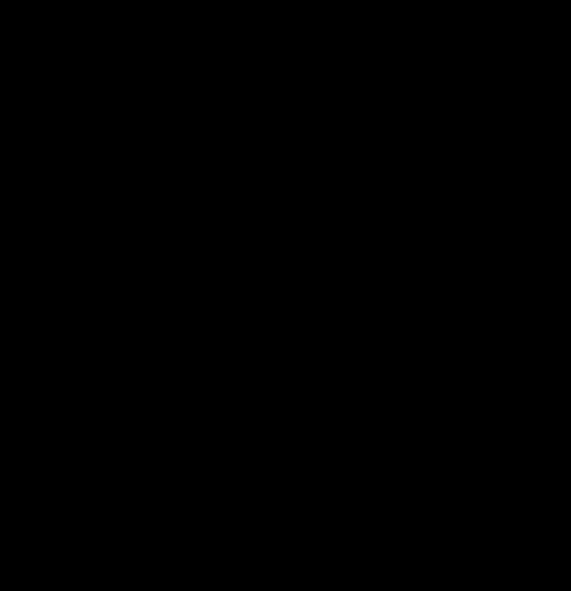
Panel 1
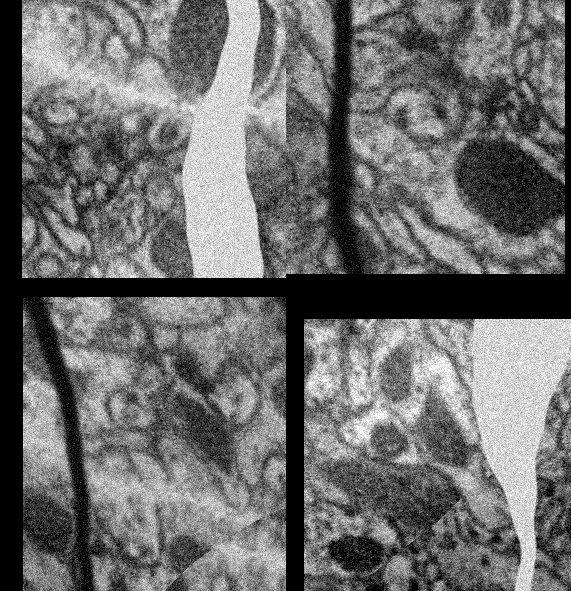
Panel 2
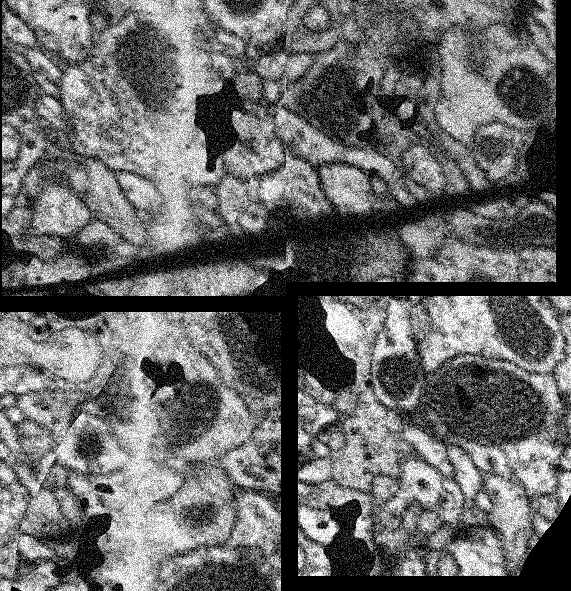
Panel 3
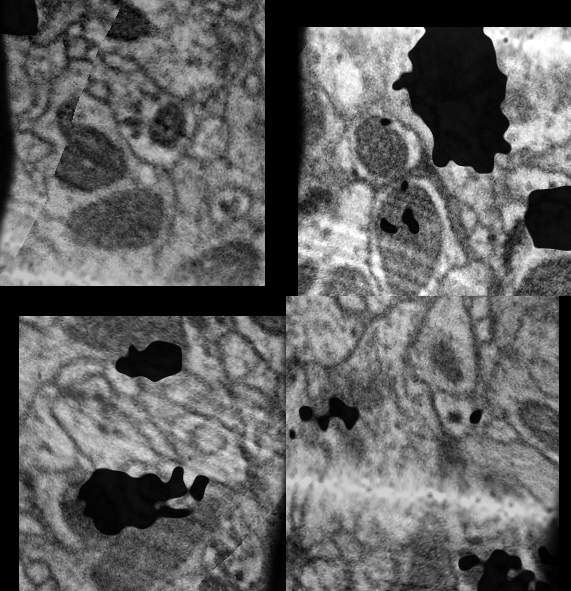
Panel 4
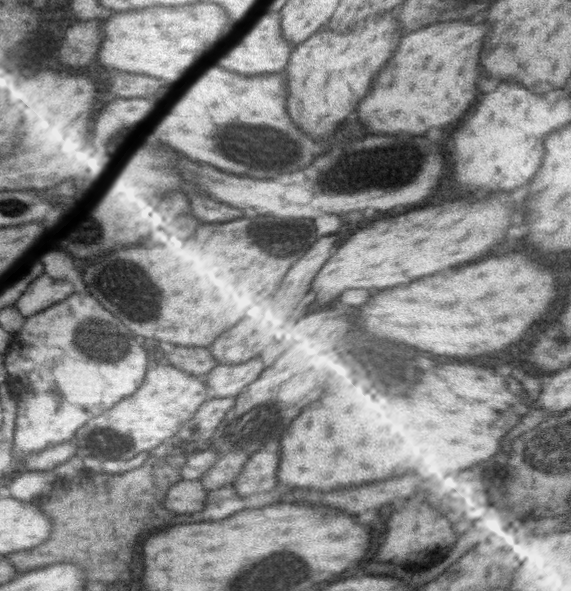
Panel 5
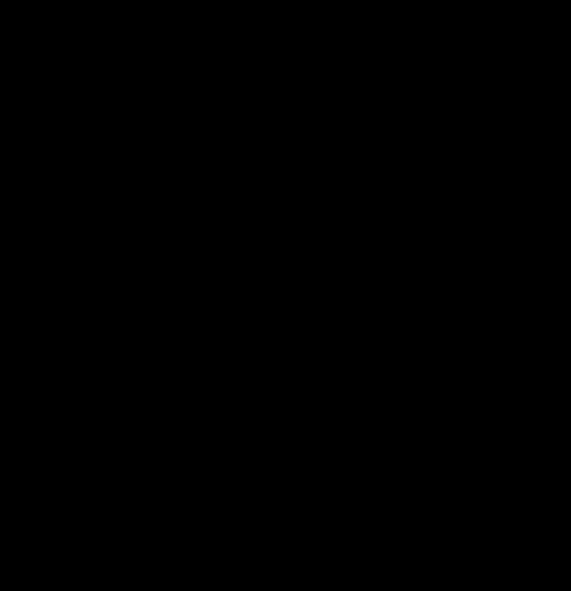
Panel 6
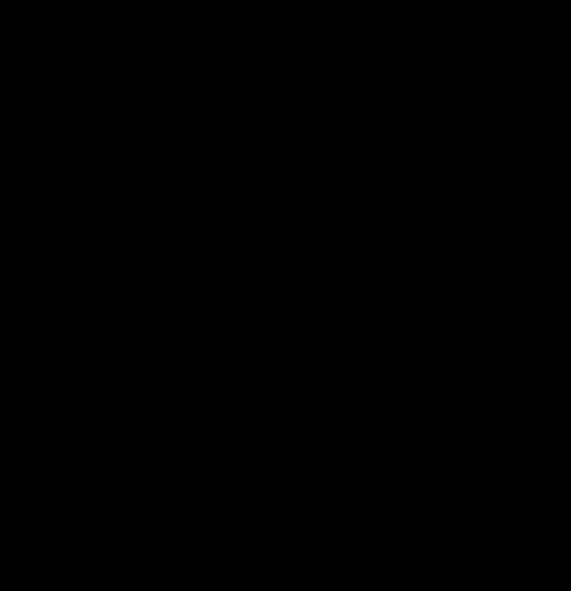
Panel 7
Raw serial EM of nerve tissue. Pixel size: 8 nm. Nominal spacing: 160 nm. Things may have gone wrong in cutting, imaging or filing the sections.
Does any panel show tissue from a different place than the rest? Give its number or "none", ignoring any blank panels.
5

